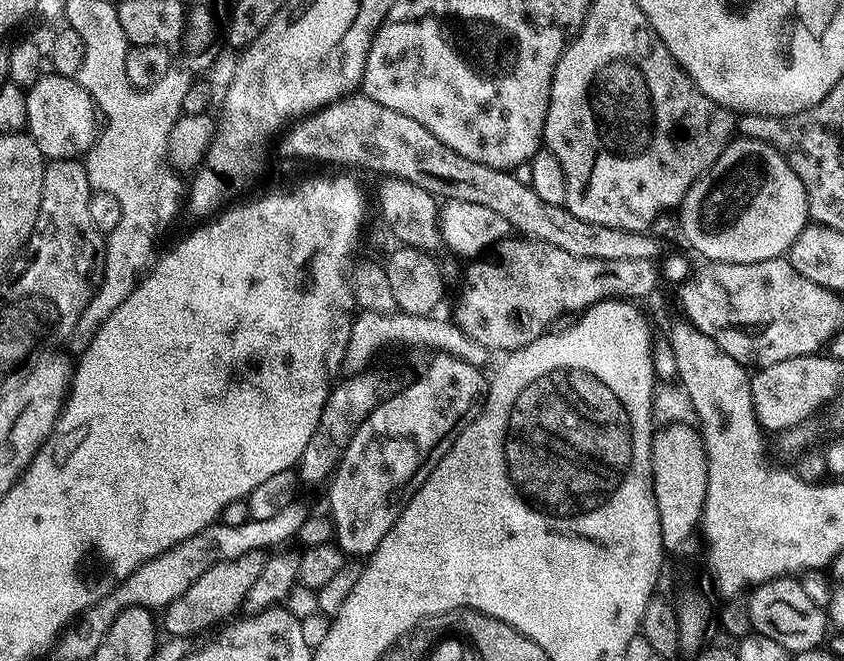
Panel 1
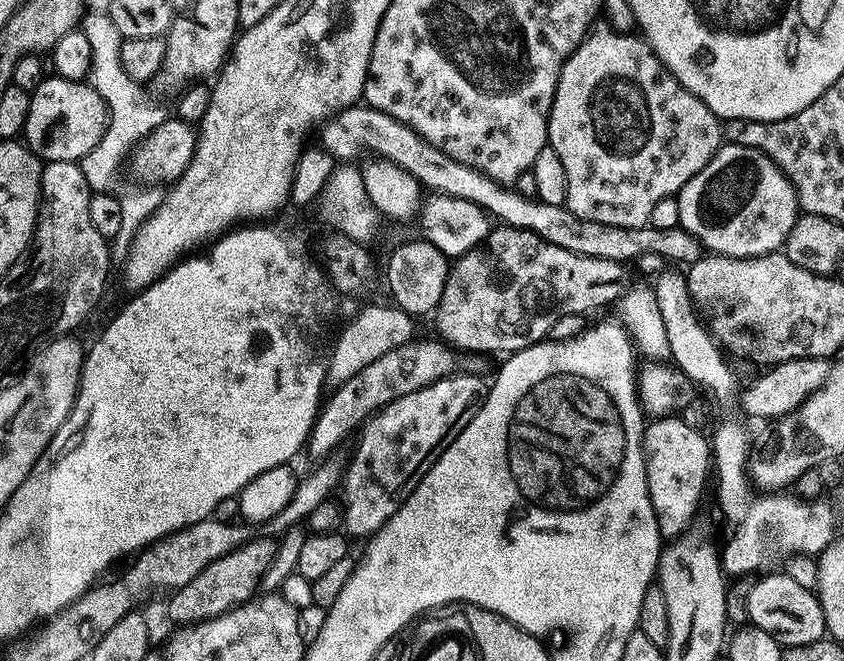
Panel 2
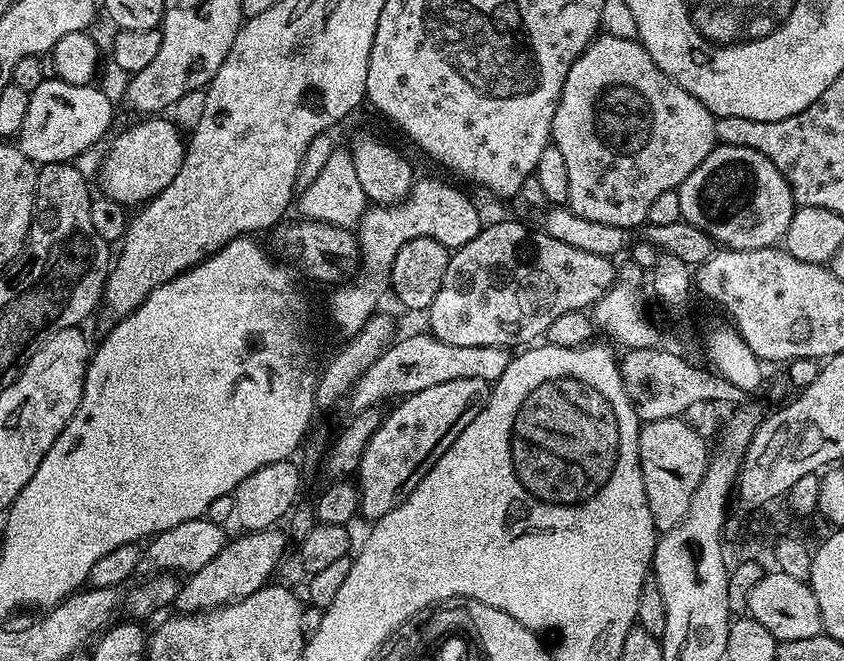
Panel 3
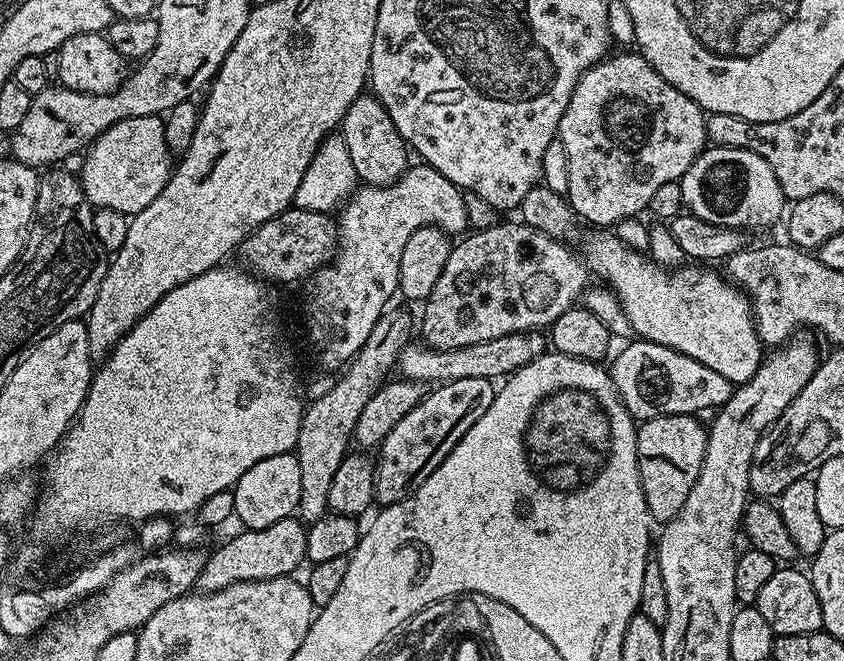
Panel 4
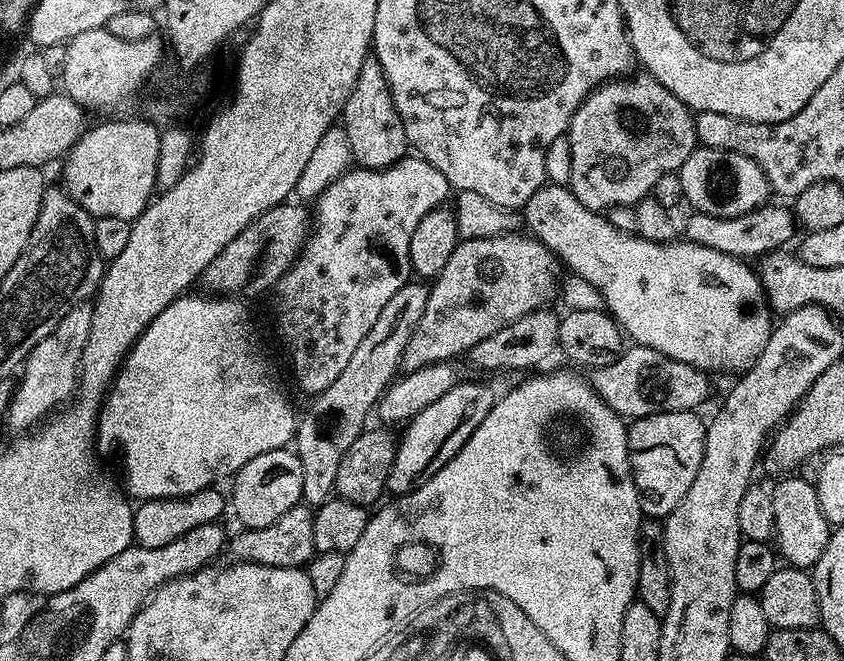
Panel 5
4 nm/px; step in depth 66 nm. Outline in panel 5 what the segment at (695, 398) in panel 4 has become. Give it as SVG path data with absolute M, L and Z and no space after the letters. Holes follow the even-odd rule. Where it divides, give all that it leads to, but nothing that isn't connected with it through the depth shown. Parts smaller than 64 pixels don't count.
M631 345L610 366L593 369L592 389L622 418L641 420L650 414L690 412L708 396L709 375L649 347Z

